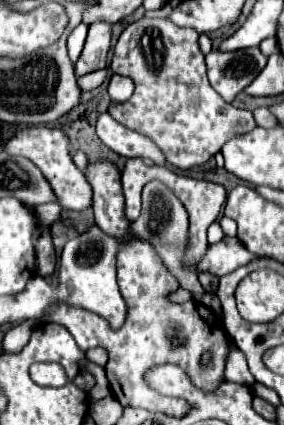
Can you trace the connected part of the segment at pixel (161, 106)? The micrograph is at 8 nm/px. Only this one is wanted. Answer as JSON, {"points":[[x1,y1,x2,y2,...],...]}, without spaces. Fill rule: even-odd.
{"points":[[141,18,121,32,111,62,115,74,133,78,135,92,127,102,111,104,107,112,123,126,147,134,163,150,167,162,181,170,205,164,227,140,257,128,251,112,223,102,209,86,197,38,195,30,175,26,171,20]]}

